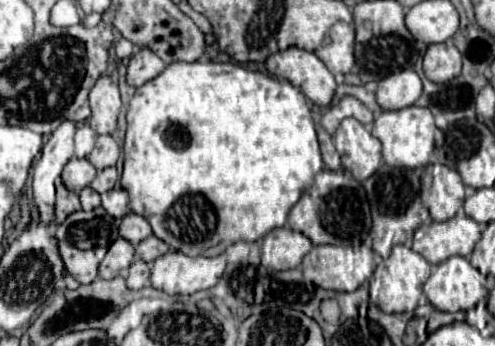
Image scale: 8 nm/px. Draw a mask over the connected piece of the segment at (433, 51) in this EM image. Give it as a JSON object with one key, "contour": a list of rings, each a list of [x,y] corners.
{"contour":[[[452,42],[430,44],[424,54],[424,74],[432,82],[448,82],[462,70],[462,56]]]}

